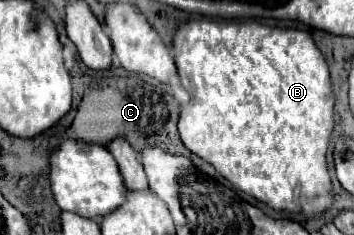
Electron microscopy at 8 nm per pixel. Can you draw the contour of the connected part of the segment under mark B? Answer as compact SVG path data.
M187 19L175 27L173 33L173 55L177 63L177 77L185 91L189 93L189 103L181 105L177 129L181 135L181 141L185 147L193 153L197 153L201 159L211 163L225 179L229 179L237 189L249 193L251 197L267 203L271 209L287 209L287 211L303 211L305 215L319 215L323 209L327 209L333 203L331 193L331 179L327 173L325 163L325 151L329 143L329 133L333 129L333 89L329 81L329 69L321 55L321 51L315 47L311 35L303 29L293 27L269 27L261 25L259 21L215 21L215 19Z

